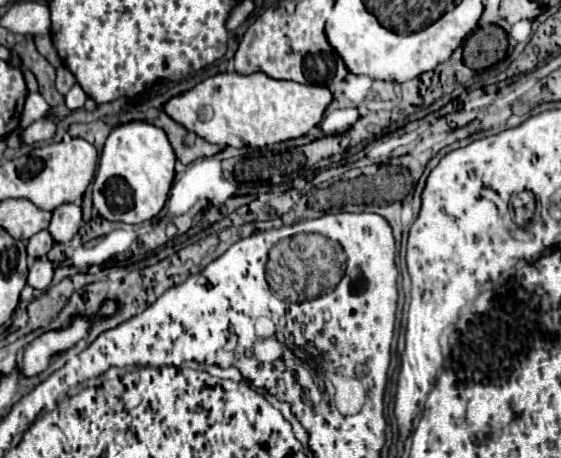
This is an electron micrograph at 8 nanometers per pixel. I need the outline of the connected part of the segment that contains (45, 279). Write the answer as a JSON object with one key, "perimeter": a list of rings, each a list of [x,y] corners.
{"perimeter":[[[41,256],[41,258],[35,258],[29,266],[29,280],[27,284],[37,288],[37,290],[43,290],[51,284],[53,280],[53,262],[47,258],[47,256]]]}

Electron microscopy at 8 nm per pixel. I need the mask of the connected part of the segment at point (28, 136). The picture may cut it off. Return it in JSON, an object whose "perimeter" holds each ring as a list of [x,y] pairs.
{"perimeter":[[[41,118],[41,120],[33,122],[31,126],[27,126],[27,128],[19,134],[19,138],[21,138],[23,144],[35,144],[35,142],[53,138],[53,134],[55,134],[55,124],[53,124],[51,120],[47,120],[47,118]]]}

